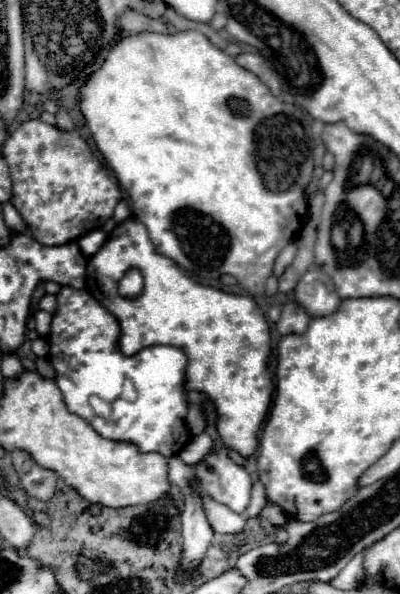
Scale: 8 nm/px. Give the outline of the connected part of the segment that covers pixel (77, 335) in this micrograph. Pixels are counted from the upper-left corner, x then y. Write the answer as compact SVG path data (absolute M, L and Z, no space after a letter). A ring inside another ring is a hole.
M63 285L61 291L57 293L57 311L53 313L53 319L51 319L51 333L47 335L47 343L49 343L49 351L51 355L47 355L49 363L53 365L55 369L55 381L57 381L57 387L61 389L63 397L65 397L65 403L69 407L71 413L83 417L99 435L103 435L105 439L115 439L115 441L131 441L139 447L139 451L143 453L161 453L165 457L171 457L171 455L177 455L181 453L181 449L189 443L189 431L185 427L185 415L187 415L187 393L183 389L183 383L185 383L185 367L187 367L187 357L185 353L181 353L181 349L177 347L167 347L167 345L153 345L153 347L147 347L147 349L141 349L139 353L127 357L119 351L119 335L121 335L121 329L117 325L117 319L107 311L103 309L85 289L75 289L75 287L67 287Z

